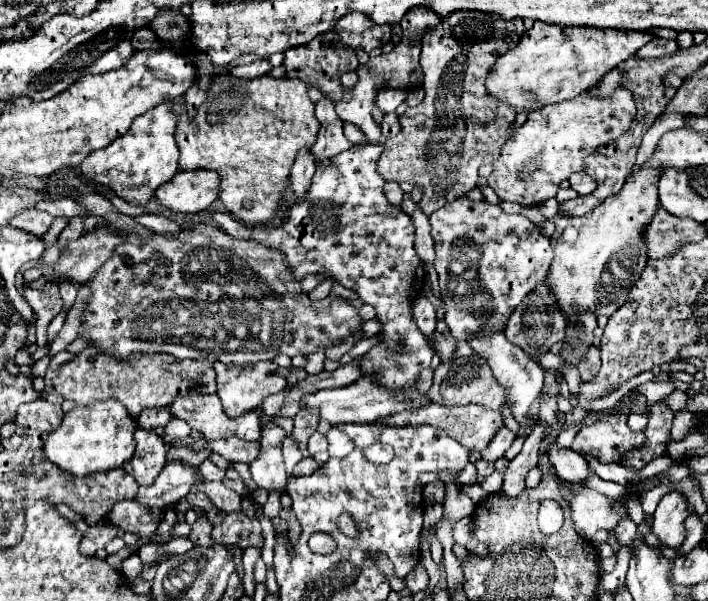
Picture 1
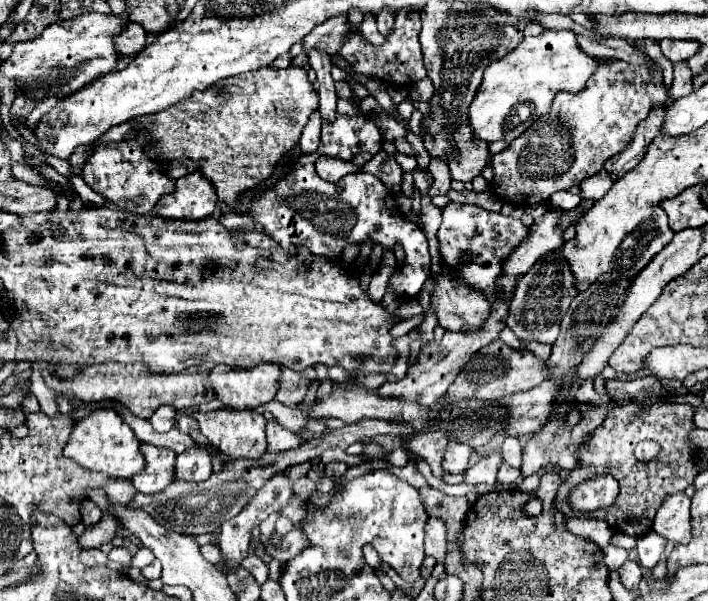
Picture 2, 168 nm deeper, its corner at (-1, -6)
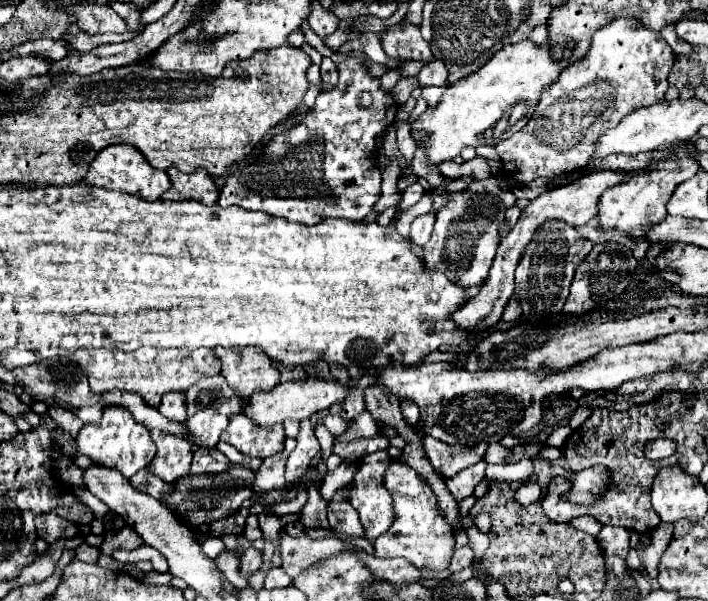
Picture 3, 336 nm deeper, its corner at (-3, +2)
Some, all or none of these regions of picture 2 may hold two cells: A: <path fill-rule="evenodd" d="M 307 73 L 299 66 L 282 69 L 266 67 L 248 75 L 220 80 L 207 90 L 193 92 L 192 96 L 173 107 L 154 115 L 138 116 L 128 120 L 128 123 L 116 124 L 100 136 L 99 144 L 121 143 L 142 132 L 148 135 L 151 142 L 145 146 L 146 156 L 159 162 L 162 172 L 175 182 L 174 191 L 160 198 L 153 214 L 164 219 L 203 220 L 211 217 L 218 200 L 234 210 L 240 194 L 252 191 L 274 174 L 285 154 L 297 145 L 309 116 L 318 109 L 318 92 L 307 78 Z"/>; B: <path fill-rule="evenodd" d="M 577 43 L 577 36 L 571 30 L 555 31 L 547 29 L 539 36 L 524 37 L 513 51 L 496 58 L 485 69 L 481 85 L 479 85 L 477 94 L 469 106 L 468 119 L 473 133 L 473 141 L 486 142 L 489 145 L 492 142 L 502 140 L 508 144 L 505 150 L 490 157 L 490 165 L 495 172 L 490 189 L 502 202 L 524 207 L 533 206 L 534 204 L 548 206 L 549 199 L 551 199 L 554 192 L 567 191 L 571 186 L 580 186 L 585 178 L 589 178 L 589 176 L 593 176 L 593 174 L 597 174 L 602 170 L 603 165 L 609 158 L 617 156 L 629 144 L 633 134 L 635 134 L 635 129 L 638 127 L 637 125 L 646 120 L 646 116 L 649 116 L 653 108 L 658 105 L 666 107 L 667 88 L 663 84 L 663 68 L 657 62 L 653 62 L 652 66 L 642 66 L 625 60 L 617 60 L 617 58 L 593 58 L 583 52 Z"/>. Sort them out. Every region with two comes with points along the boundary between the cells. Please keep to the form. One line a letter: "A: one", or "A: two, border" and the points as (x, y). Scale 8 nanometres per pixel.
A: two, border (174, 180), (197, 170), (214, 187), (218, 199)
B: two, border (596, 58), (595, 70), (579, 91), (560, 91), (551, 100), (548, 111), (508, 144)

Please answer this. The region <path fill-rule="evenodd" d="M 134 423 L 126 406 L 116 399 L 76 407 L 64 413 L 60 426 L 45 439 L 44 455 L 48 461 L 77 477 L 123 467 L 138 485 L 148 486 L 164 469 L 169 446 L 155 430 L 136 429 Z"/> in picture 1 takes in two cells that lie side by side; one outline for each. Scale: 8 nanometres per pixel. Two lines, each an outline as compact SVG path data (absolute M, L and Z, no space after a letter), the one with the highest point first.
M116 399L76 407L64 413L60 426L45 439L44 455L48 461L77 477L123 467L135 452L134 432L137 429L134 423L126 406Z
M137 429L134 432L134 440L134 455L123 464L123 470L128 471L138 485L148 486L154 483L155 478L164 469L169 446L155 430Z

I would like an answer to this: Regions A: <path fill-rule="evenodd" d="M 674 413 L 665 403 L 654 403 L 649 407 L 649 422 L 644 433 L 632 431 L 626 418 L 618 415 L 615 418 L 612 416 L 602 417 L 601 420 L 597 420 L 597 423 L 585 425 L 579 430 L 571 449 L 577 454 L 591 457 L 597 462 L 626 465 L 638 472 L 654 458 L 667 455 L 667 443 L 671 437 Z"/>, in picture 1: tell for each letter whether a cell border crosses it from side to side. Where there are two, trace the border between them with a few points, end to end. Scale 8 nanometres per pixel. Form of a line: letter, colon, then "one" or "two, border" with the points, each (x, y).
A: two, border (644, 432), (645, 441), (640, 447), (634, 448), (625, 457), (622, 462), (623, 464)

